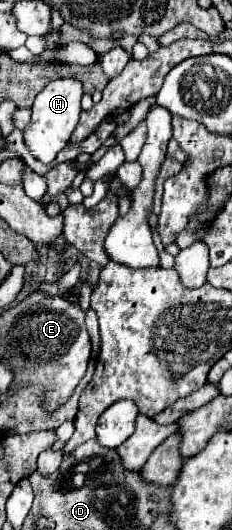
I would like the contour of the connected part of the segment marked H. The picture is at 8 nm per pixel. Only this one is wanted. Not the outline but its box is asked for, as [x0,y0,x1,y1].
[23,78,81,164]

